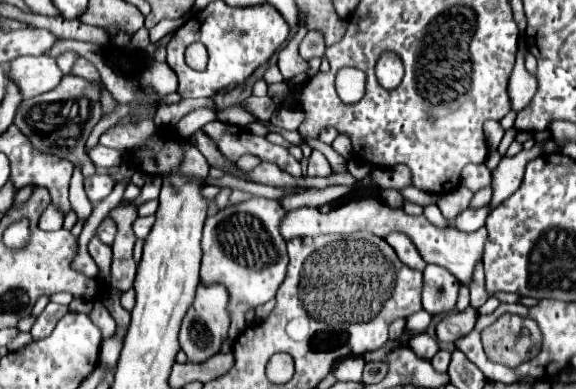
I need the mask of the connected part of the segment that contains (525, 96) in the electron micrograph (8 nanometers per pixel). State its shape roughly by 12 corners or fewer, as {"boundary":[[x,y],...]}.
{"boundary":[[519,43],[510,79],[512,109],[536,93],[536,79],[526,71],[526,43]]}

